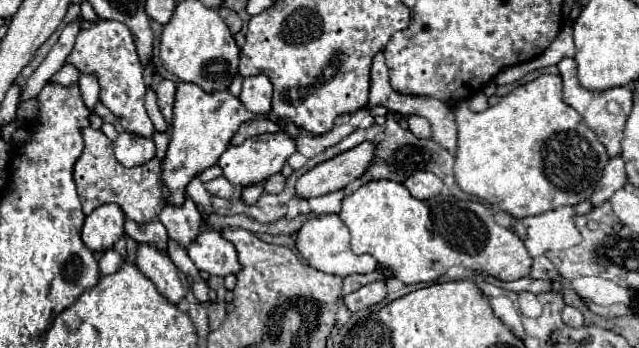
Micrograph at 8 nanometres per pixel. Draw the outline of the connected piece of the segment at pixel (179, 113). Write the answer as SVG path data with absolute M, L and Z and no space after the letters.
M178 82L178 90L176 90L176 102L174 102L174 122L172 122L172 142L168 146L166 158L162 160L162 182L168 186L170 196L168 200L172 204L182 204L182 200L186 198L186 184L202 170L210 168L216 164L218 156L226 150L226 146L230 144L230 138L234 136L234 132L238 130L238 126L242 122L254 120L254 118L268 118L280 126L284 126L284 130L290 136L300 136L304 130L298 128L292 122L280 120L272 114L268 116L256 116L254 112L248 112L242 102L232 96L228 90L218 90L218 92L204 92L198 84L192 82Z

